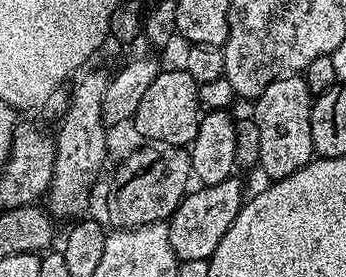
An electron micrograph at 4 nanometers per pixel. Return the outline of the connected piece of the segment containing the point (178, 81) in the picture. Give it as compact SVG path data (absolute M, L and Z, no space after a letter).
M183 67L164 68L160 71L157 79L153 79L149 91L145 91L133 118L133 126L144 137L142 140L160 145L190 146L198 133L201 120L199 86L193 75L187 73Z

